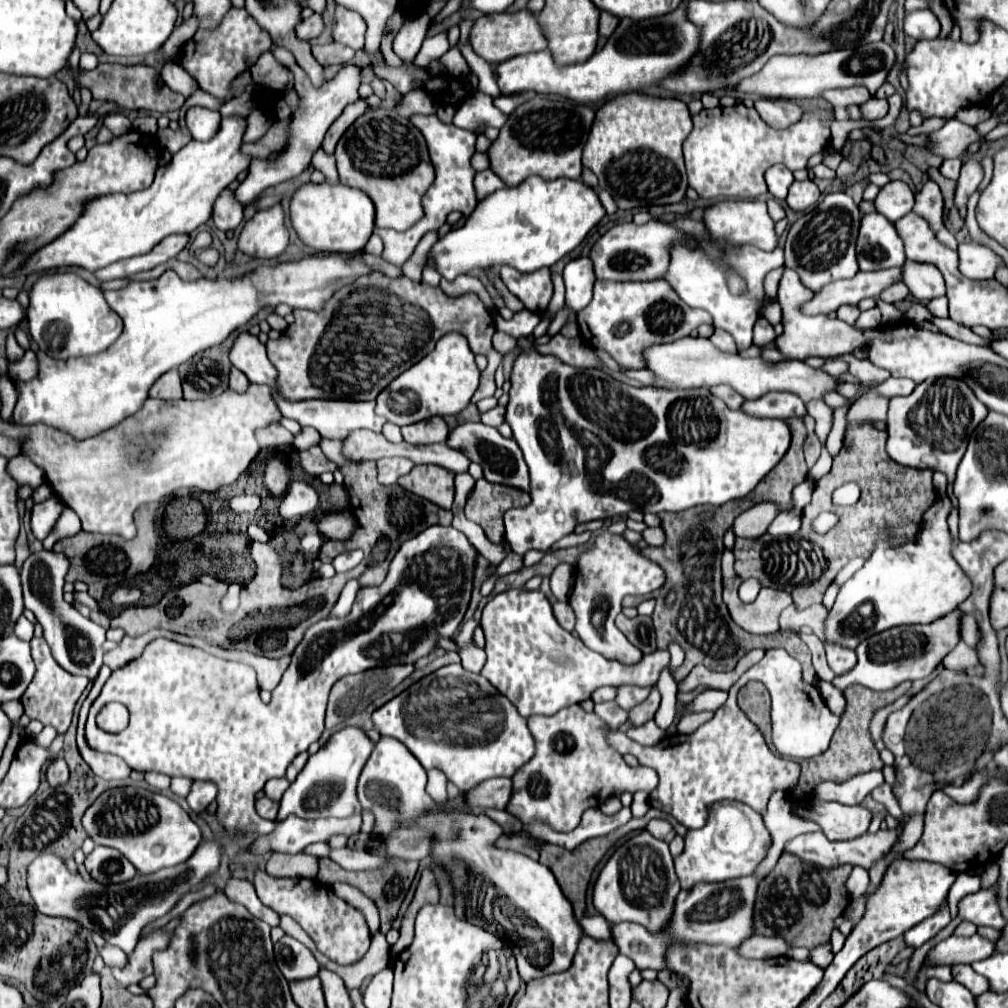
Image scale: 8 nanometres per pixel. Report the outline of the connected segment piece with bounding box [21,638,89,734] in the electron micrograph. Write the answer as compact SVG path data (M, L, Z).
M33 638L31 640L31 650L33 650L33 660L35 660L37 672L35 672L35 678L31 680L31 684L27 686L27 690L25 690L23 698L21 698L21 702L25 706L25 714L31 720L39 720L43 724L55 726L63 734L69 728L69 724L71 724L73 708L75 708L79 696L83 694L85 686L89 684L89 678L85 678L85 676L73 676L67 670L63 670L53 660L51 648L45 642L45 638Z

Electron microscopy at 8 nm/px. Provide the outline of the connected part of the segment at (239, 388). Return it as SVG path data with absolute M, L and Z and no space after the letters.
M231 368L229 384L231 384L231 388L233 388L235 392L245 392L245 388L249 388L249 380L247 380L247 376L245 376L241 370L237 370L237 368Z

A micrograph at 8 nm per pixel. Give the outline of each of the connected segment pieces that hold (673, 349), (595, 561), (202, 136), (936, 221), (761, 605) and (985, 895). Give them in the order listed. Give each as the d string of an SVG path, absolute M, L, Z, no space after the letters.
M685 336L681 340L669 344L653 344L643 352L645 368L653 372L653 388L669 388L669 390L683 390L683 388L711 388L717 384L729 384L735 388L743 398L753 400L761 398L767 392L783 390L783 392L797 392L803 402L823 398L825 392L831 392L839 380L807 366L801 360L783 360L783 362L767 362L763 358L741 358L739 354L721 352L715 348L707 338Z
M603 532L595 538L595 542L579 554L575 564L575 584L573 594L569 596L569 604L577 616L575 632L591 650L603 654L609 660L619 660L623 664L637 664L641 660L641 650L635 648L617 628L615 618L623 610L623 598L629 596L645 596L659 590L665 582L665 572L645 558L639 546L625 540L623 534Z
M189 108L185 122L195 140L209 140L219 128L221 114L207 108Z
M927 180L921 188L921 192L915 194L913 212L923 216L929 222L929 226L935 232L937 240L941 240L945 246L957 250L957 240L945 228L945 222L943 222L943 196L941 196L941 190L933 180Z
M723 552L723 602L727 604L731 618L749 634L773 634L779 630L779 614L793 602L787 592L775 592L769 588L769 596L757 596L755 602L745 604L739 600L739 576L735 576L733 562L725 560L733 552Z
M987 888L975 894L965 896L959 902L959 916L977 926L993 926L997 930L1005 928L1005 918L1001 916L1001 908L997 906L997 890Z

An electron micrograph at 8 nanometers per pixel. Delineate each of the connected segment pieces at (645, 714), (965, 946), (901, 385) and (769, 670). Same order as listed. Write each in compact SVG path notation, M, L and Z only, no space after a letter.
M651 688L649 698L647 698L645 702L641 702L639 706L635 706L635 708L629 712L633 726L641 726L641 724L645 724L647 720L653 720L655 712L657 712L657 708L659 708L659 700L661 700L659 690L657 690L657 688Z
M979 934L963 938L963 936L949 936L941 940L935 948L929 950L927 960L933 964L973 964L975 960L985 960L997 952L995 942L983 938Z
M889 378L885 382L881 382L877 388L871 388L867 392L877 392L877 394L883 394L883 396L907 396L909 392L915 390L915 382L909 380L909 378Z
M765 652L761 664L749 668L749 672L745 672L737 684L733 684L729 690L729 700L715 712L713 720L699 726L693 734L669 734L657 746L641 746L619 730L613 730L609 736L609 744L613 744L615 750L621 754L633 754L639 764L649 766L659 774L659 784L651 792L651 806L671 814L689 830L703 828L709 806L719 800L745 802L753 798L757 802L745 804L757 812L763 812L773 788L787 790L799 778L799 764L773 754L767 748L761 732L737 708L737 692L751 680L763 682L771 696L805 696L805 700L809 700L809 690L801 682L801 672L797 672L797 668L777 668L777 656L773 656L773 652Z

